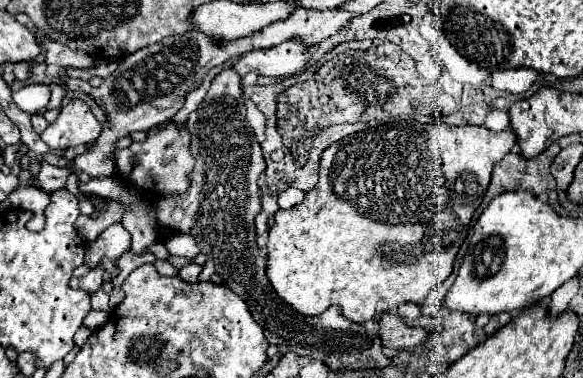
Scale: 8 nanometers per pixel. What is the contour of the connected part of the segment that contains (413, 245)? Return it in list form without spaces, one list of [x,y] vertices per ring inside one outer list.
[[[395,121],[395,123],[385,123],[377,125],[373,129],[365,129],[361,133],[355,133],[353,137],[345,137],[345,141],[337,141],[337,145],[331,145],[325,149],[321,155],[321,169],[319,169],[319,183],[305,193],[305,199],[287,209],[287,211],[277,211],[275,213],[275,223],[269,229],[269,261],[267,261],[267,277],[273,283],[277,295],[287,301],[293,309],[297,309],[301,315],[321,315],[327,311],[331,305],[339,305],[345,313],[347,319],[355,323],[365,323],[369,319],[375,319],[381,313],[397,309],[401,303],[415,303],[421,305],[425,303],[429,291],[443,283],[453,267],[451,263],[455,261],[455,255],[459,247],[463,245],[471,217],[475,209],[481,205],[485,189],[489,187],[491,171],[497,161],[501,161],[511,149],[515,147],[515,133],[513,131],[501,131],[493,133],[485,127],[475,127],[475,125],[465,125],[465,127],[449,127],[449,125],[423,125],[417,121]]]

